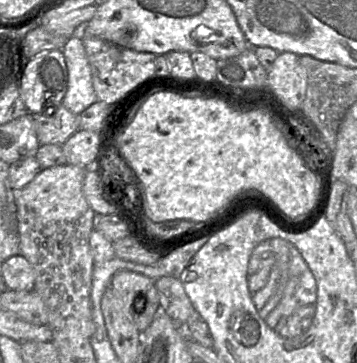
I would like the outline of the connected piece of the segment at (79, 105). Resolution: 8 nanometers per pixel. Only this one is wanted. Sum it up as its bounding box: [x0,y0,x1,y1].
[62,25,99,115]

